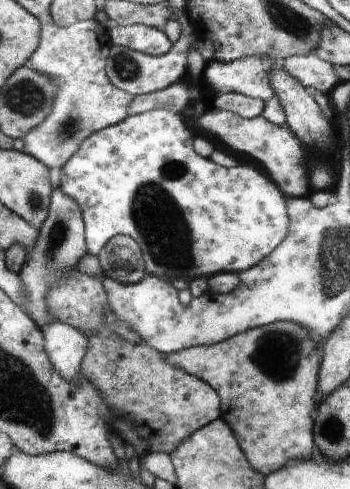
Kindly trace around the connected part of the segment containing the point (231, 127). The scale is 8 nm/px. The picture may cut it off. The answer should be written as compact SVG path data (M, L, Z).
M209 107L206 113L195 119L199 127L206 133L217 135L220 142L228 145L238 153L244 153L246 158L259 162L259 165L274 177L274 181L289 197L306 197L310 189L307 163L304 161L304 149L298 137L286 127L274 125L262 116L242 118L230 111Z

